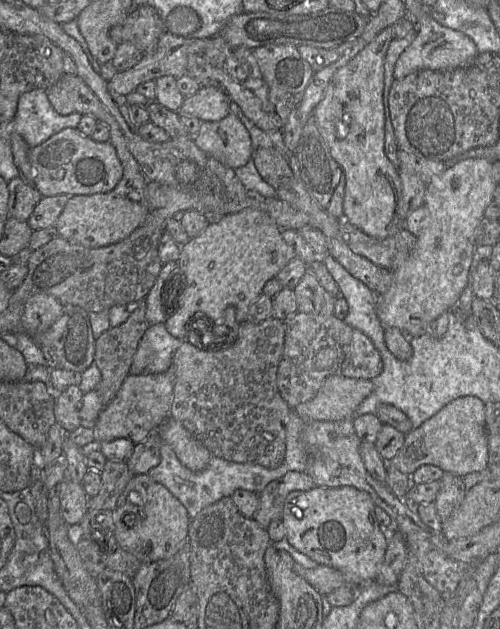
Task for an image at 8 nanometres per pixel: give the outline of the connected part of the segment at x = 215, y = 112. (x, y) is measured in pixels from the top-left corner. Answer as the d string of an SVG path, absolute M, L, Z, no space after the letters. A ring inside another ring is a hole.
M201 86L193 95L185 97L176 113L196 117L201 121L219 121L230 113L230 100L218 88Z

